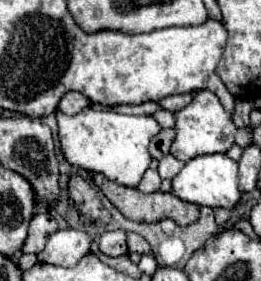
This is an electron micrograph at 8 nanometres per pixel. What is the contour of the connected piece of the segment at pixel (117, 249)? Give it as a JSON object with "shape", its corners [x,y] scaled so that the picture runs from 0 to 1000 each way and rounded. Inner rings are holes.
{"shape":[[[421,822],[421,829],[391,829],[375,843],[375,879],[398,907],[421,915],[460,915],[460,907],[490,907],[483,886],[483,829],[475,822]]]}

